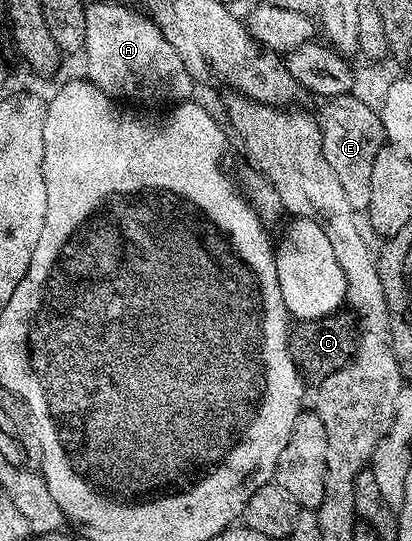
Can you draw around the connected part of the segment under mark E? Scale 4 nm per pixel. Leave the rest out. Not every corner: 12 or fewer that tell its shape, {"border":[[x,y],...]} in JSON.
{"border":[[352,94],[334,96],[325,161],[349,205],[367,210],[383,117]]}

